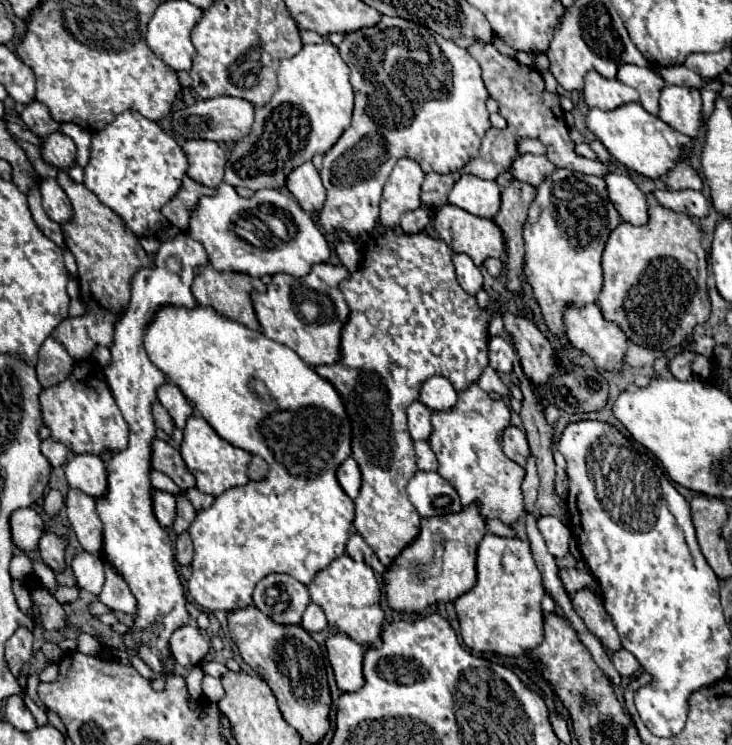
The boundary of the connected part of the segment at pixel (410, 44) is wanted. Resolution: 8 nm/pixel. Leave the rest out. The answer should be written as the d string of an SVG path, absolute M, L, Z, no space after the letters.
M382 17L374 27L348 33L338 49L350 67L350 83L354 87L356 103L352 125L340 135L334 147L324 153L320 177L326 187L326 201L318 213L318 223L324 233L342 229L352 241L356 241L360 235L372 233L378 221L382 187L398 159L414 159L424 173L452 173L460 171L472 157L478 155L482 137L486 129L490 129L486 111L488 91L480 77L480 65L466 49L420 23L400 17Z

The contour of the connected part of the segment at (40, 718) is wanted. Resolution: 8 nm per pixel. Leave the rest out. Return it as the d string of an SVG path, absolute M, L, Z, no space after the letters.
M26 692L23 700L24 700L24 703L27 705L27 708L31 711L31 713L35 717L38 726L43 726L48 724L48 719L45 712L42 709L40 709L34 703L34 701L30 699L30 697L28 697L28 694Z

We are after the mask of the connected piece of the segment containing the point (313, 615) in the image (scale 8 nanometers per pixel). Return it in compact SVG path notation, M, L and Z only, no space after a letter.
M310 603L308 609L302 615L302 623L300 625L308 633L312 633L312 631L324 631L328 627L328 621L326 621L326 615L324 615L322 607L318 607L316 603Z

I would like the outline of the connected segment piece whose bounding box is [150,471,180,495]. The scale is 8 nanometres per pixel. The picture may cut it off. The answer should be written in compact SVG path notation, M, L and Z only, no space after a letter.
M150 471L150 483L152 483L152 487L156 487L160 491L168 491L174 495L180 493L178 485L170 477L164 477L164 473L160 473L160 471Z

